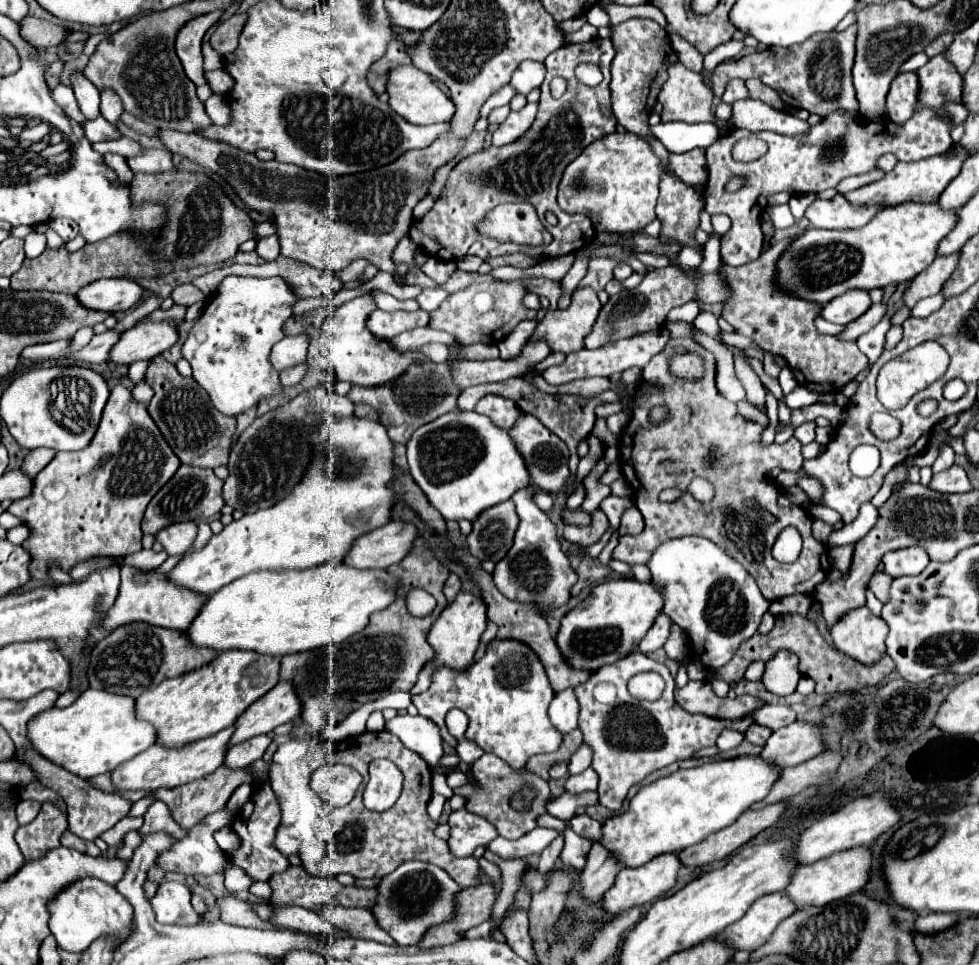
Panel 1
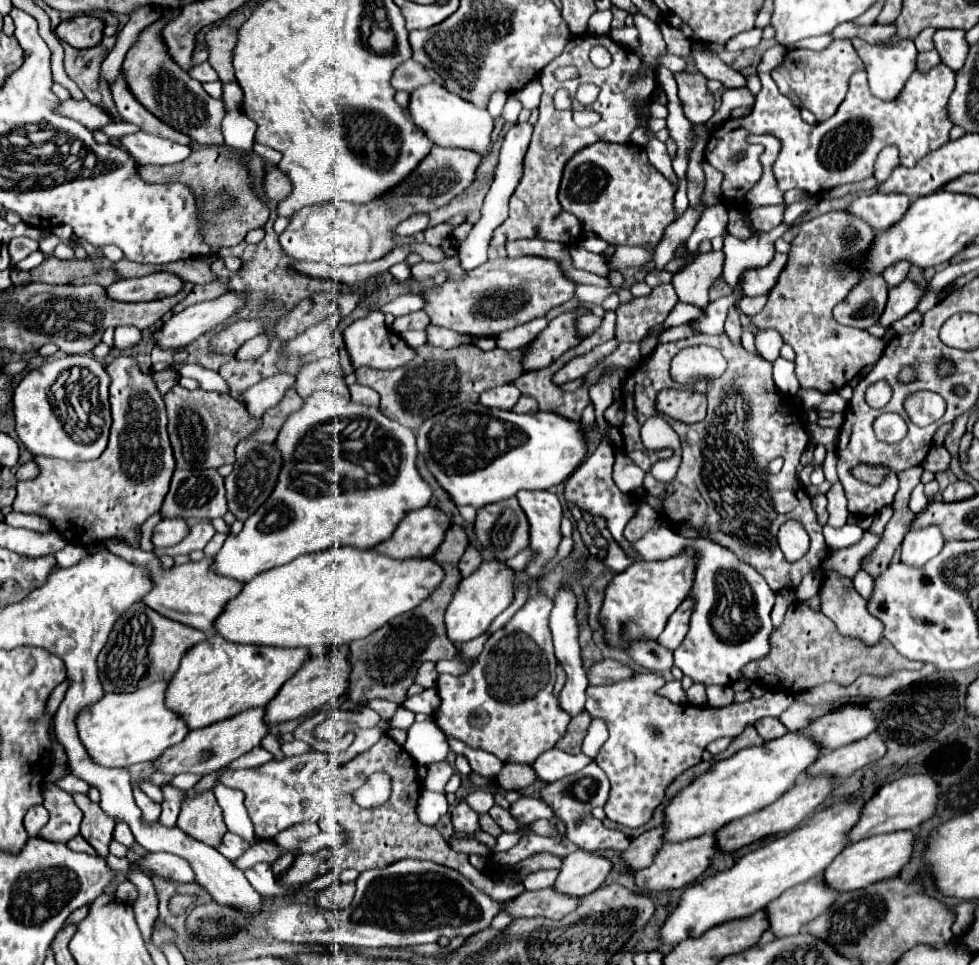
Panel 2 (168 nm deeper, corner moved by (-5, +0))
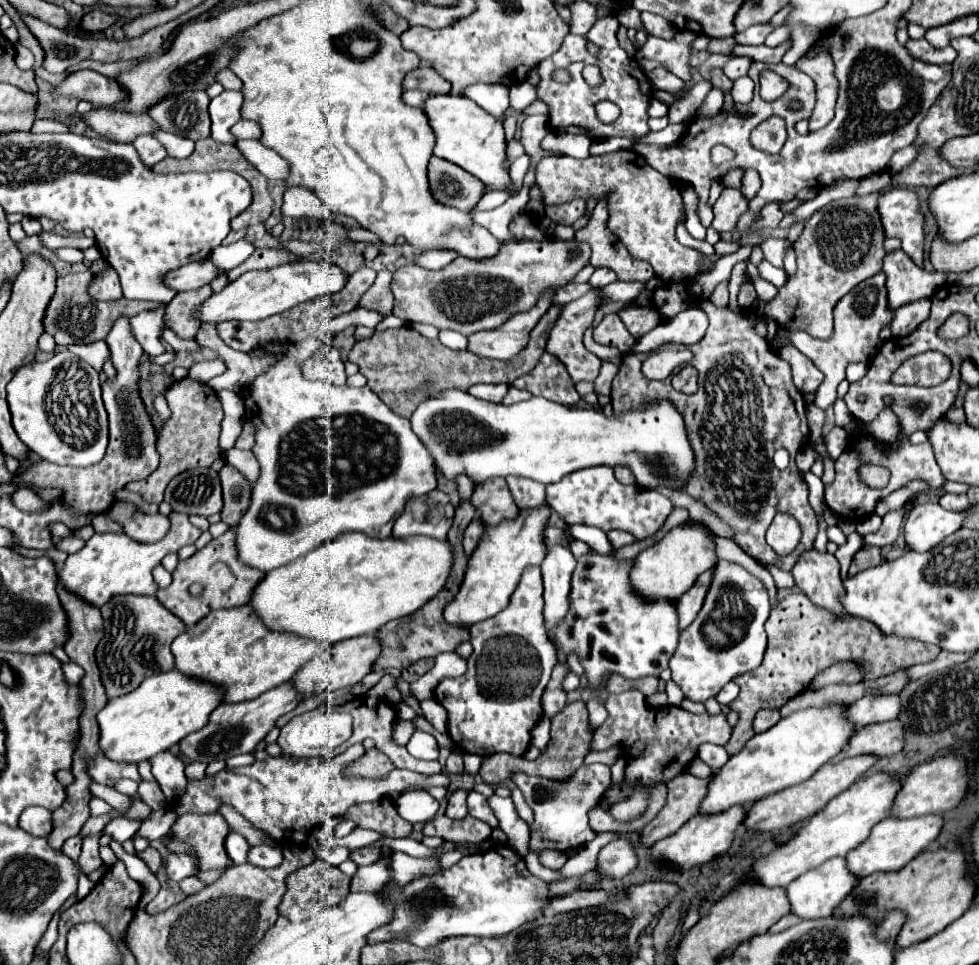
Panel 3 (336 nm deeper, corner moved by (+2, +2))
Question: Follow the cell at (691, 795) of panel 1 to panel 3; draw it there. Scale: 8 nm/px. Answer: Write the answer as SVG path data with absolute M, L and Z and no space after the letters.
M847 705L803 709L749 739L743 751L731 755L729 761L709 777L707 795L699 803L697 815L715 815L733 805L751 805L809 779L823 763L831 761L841 749L845 749L853 733L853 725L845 719L845 711Z

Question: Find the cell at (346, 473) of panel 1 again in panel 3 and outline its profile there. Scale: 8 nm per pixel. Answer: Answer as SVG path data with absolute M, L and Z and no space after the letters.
M327 323L315 335L289 345L287 355L265 375L257 377L243 393L247 421L251 419L257 425L253 453L261 465L261 475L253 487L251 507L237 525L235 545L237 557L263 573L277 569L347 531L359 531L375 539L389 537L405 503L411 497L427 495L437 487L433 459L411 431L409 419L395 415L369 387L335 387L333 383L307 381L301 375L301 363L323 343L333 343L333 339L335 325Z

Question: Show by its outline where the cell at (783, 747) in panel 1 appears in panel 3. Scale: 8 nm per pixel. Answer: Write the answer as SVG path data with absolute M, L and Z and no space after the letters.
M869 695L861 697L847 709L847 719L855 725L855 731L863 725L891 721L897 717L901 705L897 695Z

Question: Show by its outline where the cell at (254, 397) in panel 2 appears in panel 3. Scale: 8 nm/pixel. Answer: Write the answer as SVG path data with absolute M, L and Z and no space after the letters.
M219 391L217 395L219 395L219 399L223 403L223 411L225 411L219 445L221 445L221 451L227 451L235 445L237 437L241 435L241 427L245 421L245 401L239 391Z

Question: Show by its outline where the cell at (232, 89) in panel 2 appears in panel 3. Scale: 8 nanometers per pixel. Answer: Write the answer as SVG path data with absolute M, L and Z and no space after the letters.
M223 91L215 99L211 99L211 105L209 105L209 113L211 113L211 121L213 121L211 137L215 141L235 143L229 129L231 129L231 125L235 125L241 119L241 115L239 115L241 103L243 103L243 97L239 91Z

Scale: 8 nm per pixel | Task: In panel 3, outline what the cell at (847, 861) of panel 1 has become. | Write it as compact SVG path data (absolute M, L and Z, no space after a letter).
M923 815L923 817L915 817L915 819L883 819L883 821L879 821L879 825L875 825L875 829L871 829L871 837L867 837L867 841L863 841L863 845L859 845L859 847L851 849L851 853L847 853L847 857L845 857L847 869L857 879L867 877L875 871L899 871L913 857L917 857L923 849L927 849L931 841L937 839L941 825L943 825L941 815Z

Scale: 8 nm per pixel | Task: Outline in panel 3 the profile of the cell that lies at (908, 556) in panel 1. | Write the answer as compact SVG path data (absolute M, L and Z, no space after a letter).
M939 503L915 505L903 527L905 545L917 553L933 549L947 535L957 531L961 521L963 513L949 513Z

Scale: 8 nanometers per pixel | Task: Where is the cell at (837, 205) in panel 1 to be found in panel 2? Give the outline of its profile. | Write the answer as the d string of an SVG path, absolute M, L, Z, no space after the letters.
M874 193L856 199L848 211L868 221L876 231L886 231L898 223L910 207L910 197L900 193Z

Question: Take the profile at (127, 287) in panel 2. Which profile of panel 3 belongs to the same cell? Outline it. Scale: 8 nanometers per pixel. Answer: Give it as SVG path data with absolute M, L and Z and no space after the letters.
M201 261L173 269L171 273L167 273L167 277L163 277L163 283L175 291L191 291L207 285L217 273L219 269L215 265L211 265L209 261Z

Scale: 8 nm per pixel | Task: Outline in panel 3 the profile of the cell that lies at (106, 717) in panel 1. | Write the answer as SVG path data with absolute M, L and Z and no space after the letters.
M177 669L147 677L135 691L113 697L97 713L101 753L117 763L139 763L177 745L185 735L205 727L211 711L223 701L223 691L205 681L191 681Z

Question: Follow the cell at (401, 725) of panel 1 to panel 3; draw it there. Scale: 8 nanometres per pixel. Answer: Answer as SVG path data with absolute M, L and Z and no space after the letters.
M415 731L407 743L407 751L415 757L415 759L437 759L439 757L439 745L437 739L431 733L425 731Z

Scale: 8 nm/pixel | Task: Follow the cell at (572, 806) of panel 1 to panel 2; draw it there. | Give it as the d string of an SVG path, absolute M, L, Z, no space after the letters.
M520 797L516 803L510 805L508 813L518 825L530 825L538 819L552 817L552 811L546 807L546 803L540 803L540 799L532 799L532 797Z

